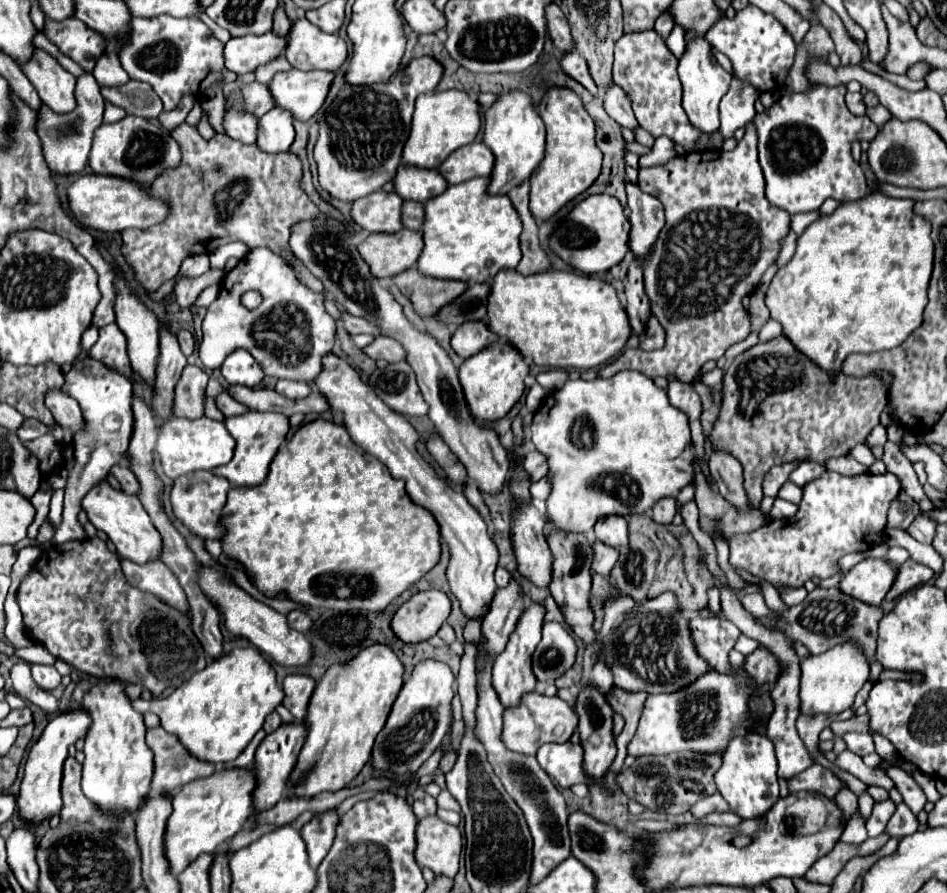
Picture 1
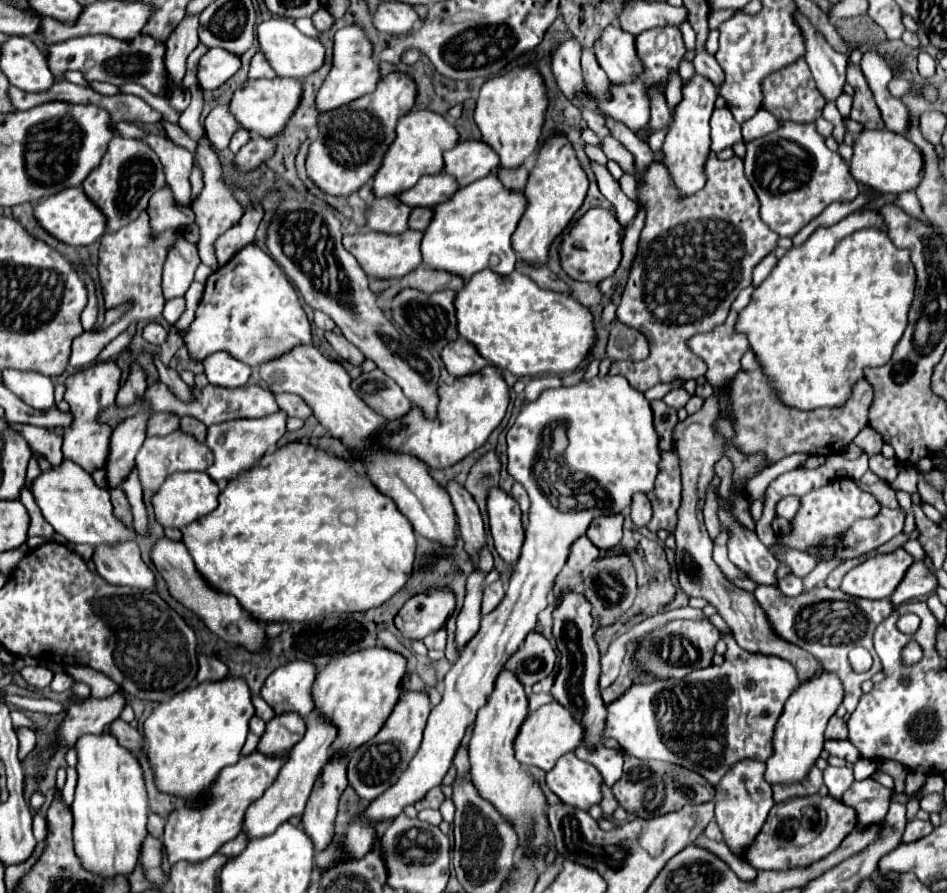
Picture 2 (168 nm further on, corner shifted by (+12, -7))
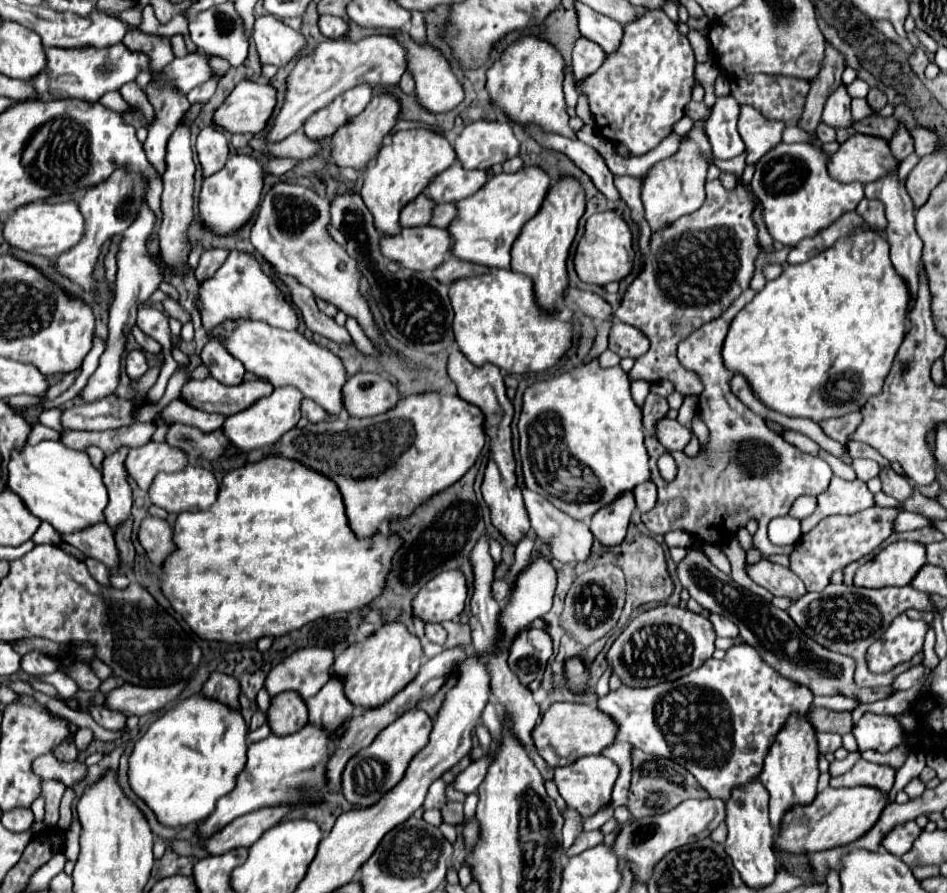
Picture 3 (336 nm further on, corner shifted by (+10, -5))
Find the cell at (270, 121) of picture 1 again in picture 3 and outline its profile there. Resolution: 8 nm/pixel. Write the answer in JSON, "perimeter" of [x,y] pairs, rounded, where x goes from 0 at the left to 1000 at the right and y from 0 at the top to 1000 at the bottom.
{"perimeter":[[[245,174],[241,178],[241,185],[232,194],[218,198],[213,205],[213,214],[211,214],[211,223],[209,223],[211,247],[226,263],[251,261],[258,252],[264,250],[264,245],[275,227],[277,209],[279,209],[277,185],[266,174]]]}

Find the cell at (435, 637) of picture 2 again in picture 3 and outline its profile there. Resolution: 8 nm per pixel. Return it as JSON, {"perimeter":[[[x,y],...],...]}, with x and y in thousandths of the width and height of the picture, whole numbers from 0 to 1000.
{"perimeter":[[[452,698],[450,700],[450,713],[456,718],[456,720],[463,720],[463,722],[469,722],[471,718],[471,704],[463,698]]]}

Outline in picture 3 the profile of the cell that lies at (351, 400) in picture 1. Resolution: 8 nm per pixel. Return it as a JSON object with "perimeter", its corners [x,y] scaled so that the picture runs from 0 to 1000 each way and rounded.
{"perimeter":[[[249,357],[237,359],[228,368],[224,368],[222,377],[234,384],[243,398],[256,404],[260,415],[268,418],[275,424],[283,424],[289,433],[310,431],[319,438],[321,445],[332,447],[338,456],[342,456],[346,465],[359,465],[363,460],[363,456],[359,454],[359,436],[365,427],[361,404],[346,391],[334,386],[332,382],[325,382],[315,371],[291,368],[279,359]]]}

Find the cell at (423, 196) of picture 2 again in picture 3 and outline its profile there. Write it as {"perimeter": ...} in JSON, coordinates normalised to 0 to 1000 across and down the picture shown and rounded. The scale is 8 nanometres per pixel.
{"perimeter":[[[486,183],[475,185],[456,207],[448,214],[460,227],[484,227],[496,218],[501,218],[515,203],[513,191],[492,191]]]}

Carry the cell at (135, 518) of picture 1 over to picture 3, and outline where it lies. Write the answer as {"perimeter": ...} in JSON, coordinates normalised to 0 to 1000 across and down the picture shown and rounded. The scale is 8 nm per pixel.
{"perimeter":[[[42,494],[40,498],[25,498],[13,507],[8,518],[8,548],[15,550],[27,566],[27,570],[40,581],[53,586],[61,597],[78,597],[91,588],[110,583],[110,570],[114,566],[114,554],[108,541],[108,530],[95,518],[91,505],[80,505],[63,494]]]}

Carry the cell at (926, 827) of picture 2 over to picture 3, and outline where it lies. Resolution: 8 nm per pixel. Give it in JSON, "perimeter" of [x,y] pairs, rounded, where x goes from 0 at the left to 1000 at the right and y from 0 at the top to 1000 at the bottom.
{"perimeter":[[[957,919],[952,924],[946,924],[942,926],[936,935],[933,935],[933,942],[931,942],[931,948],[936,953],[940,953],[942,957],[946,960],[952,960],[955,955],[959,955],[963,951],[963,944],[965,940],[971,935],[971,926],[965,922],[965,919]]]}

